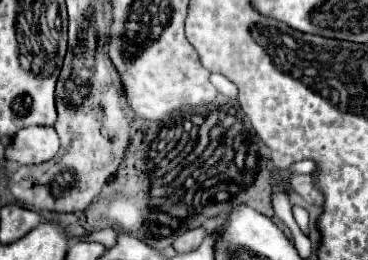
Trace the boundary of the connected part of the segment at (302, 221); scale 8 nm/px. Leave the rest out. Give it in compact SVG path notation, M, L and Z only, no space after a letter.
M293 206L293 216L295 216L295 222L301 228L301 232L305 236L309 236L309 214L307 214L307 210L303 210L301 206Z

